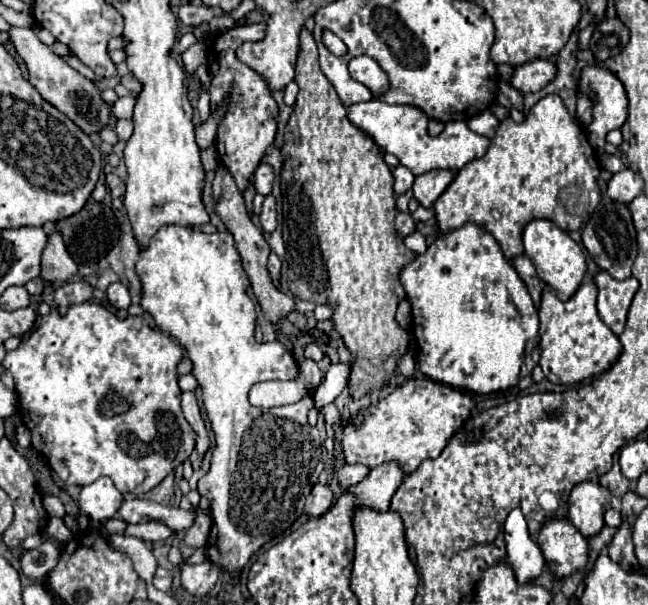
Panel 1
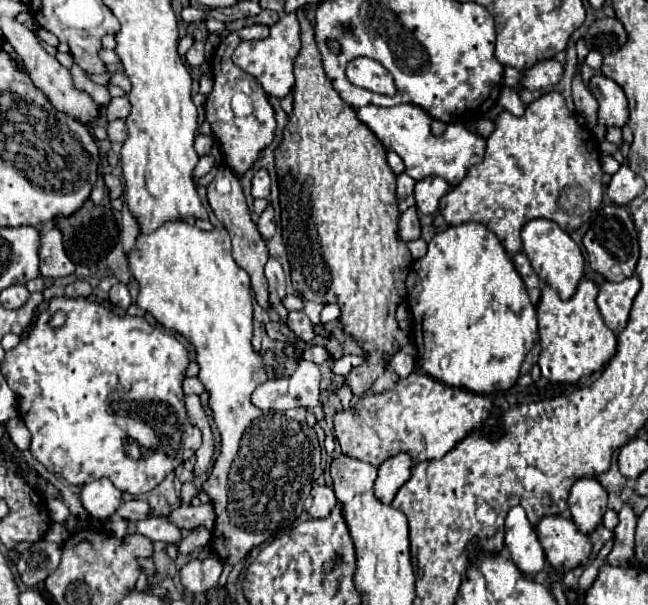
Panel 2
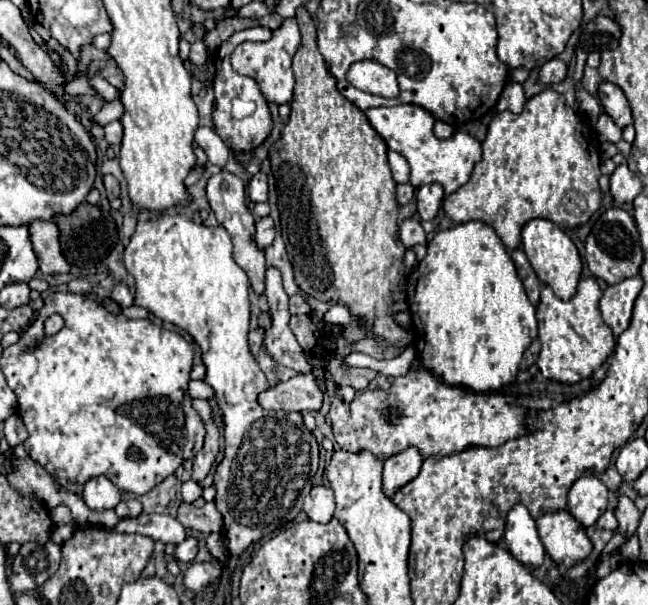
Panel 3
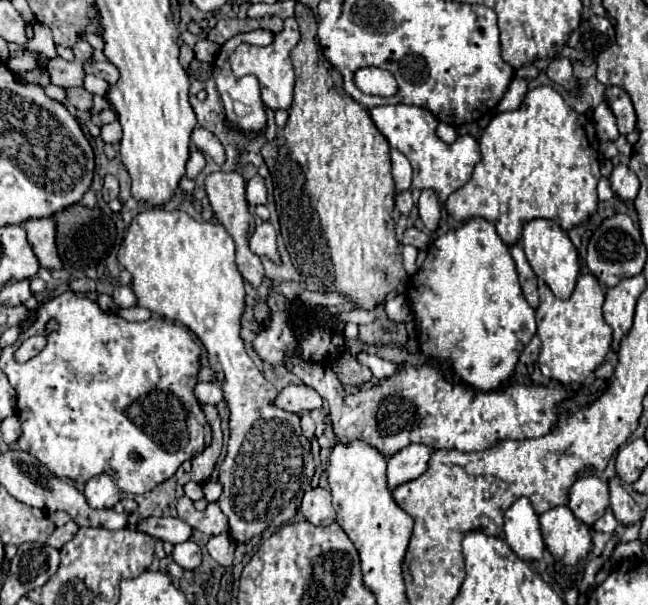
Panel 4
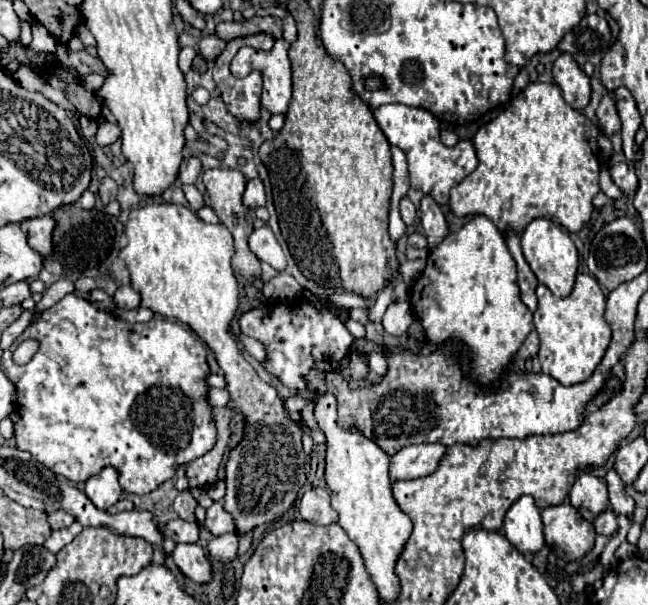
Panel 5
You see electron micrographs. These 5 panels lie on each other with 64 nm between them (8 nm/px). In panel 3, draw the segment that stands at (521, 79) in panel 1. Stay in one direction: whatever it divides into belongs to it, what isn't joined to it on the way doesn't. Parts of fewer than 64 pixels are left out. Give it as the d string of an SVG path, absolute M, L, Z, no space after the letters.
M552 58L550 62L546 62L542 68L540 68L540 80L546 82L546 84L556 84L556 82L562 82L568 74L568 64L560 58Z

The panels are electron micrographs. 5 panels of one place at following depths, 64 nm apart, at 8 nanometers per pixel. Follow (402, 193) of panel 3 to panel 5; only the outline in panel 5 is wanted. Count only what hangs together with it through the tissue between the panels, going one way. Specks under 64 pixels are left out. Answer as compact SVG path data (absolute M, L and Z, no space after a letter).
M402 198L400 200L400 214L402 214L402 220L406 222L406 226L410 226L416 218L416 208L414 204L408 200L408 198Z

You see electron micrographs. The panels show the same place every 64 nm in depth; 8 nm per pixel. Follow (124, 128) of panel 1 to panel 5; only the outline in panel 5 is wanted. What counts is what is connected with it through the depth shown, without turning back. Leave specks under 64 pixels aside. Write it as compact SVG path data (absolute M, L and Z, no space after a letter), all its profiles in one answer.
M100 122L98 132L96 132L96 142L98 146L110 146L120 138L120 128L110 122Z

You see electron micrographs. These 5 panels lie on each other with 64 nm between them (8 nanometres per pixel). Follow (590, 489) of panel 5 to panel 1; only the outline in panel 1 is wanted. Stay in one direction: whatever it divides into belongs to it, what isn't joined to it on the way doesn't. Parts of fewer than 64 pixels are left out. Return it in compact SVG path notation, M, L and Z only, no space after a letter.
M580 482L572 488L568 498L568 520L584 532L594 536L604 528L604 512L610 506L610 492L598 482Z

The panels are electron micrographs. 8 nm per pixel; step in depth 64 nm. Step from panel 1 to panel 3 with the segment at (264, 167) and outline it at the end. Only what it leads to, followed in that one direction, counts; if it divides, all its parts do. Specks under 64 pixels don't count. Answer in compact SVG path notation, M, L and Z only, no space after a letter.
M258 172L250 184L248 184L248 198L256 204L256 202L266 202L268 198L268 184L266 184L266 174Z

